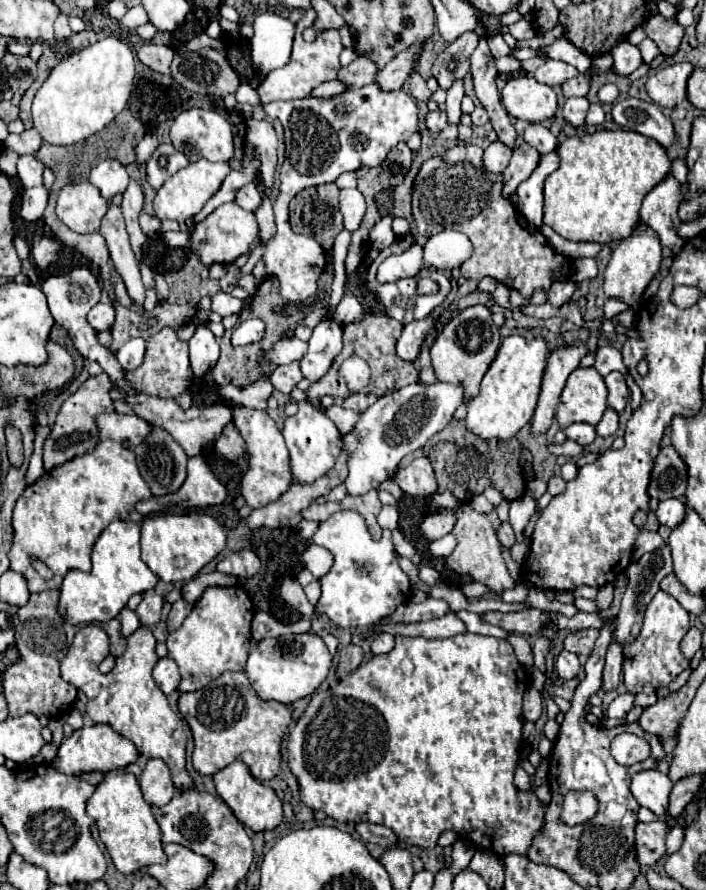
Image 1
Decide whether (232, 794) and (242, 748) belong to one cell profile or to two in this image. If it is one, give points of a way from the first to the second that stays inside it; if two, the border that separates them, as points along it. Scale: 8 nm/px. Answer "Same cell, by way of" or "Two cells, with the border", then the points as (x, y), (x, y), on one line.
Two cells, with the border (213, 776), (220, 769), (234, 761), (244, 761), (250, 768), (250, 773), (256, 779), (266, 783)

